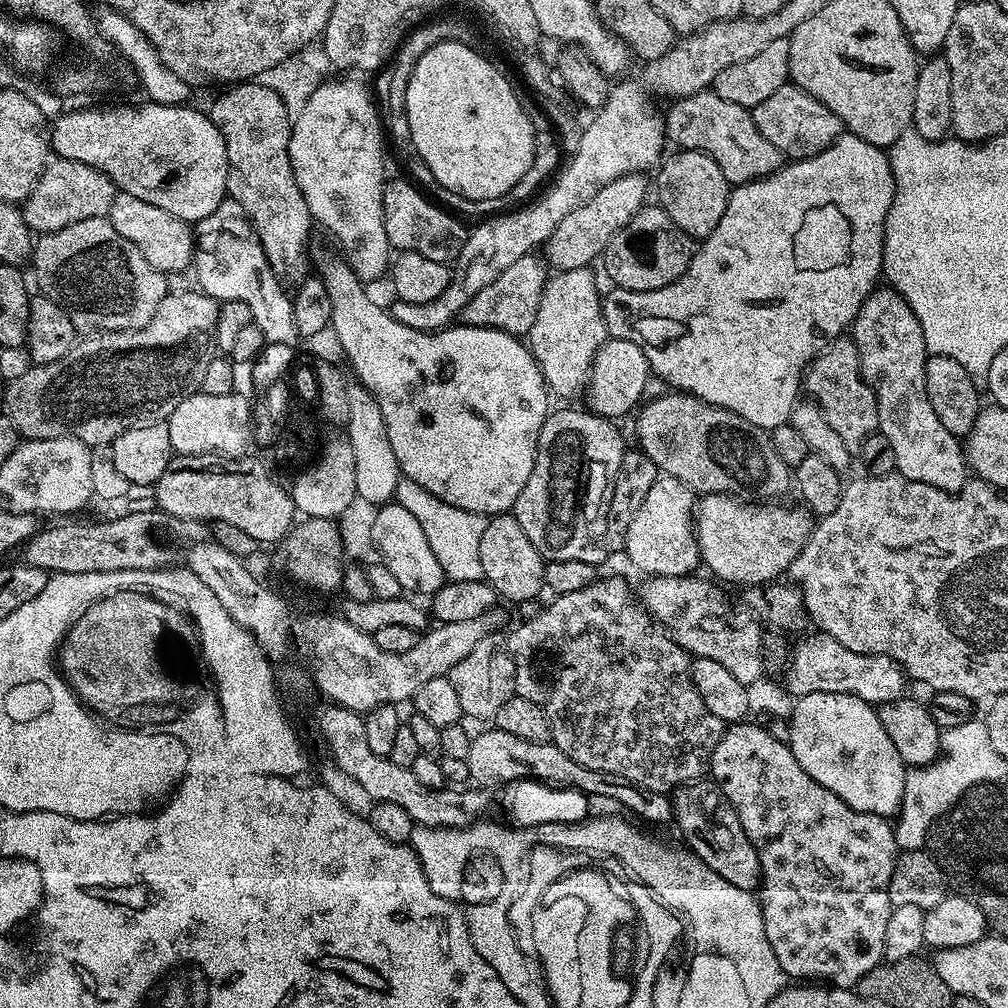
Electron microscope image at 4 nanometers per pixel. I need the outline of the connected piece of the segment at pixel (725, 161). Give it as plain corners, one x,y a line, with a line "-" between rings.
711,90
696,92
693,96
681,96
673,99
668,108
668,117
662,123
667,139
676,143
675,147
689,152
701,152
714,162
718,162
718,170
729,182
729,185
745,184
763,176
776,172
786,158
765,136
758,126
754,126
751,111
734,102
726,102
726,98
718,98

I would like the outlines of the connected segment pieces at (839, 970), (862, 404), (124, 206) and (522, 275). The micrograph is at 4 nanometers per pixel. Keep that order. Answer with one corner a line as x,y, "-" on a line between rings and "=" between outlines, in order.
736,722
725,727
720,735
718,746
714,746
710,761
710,776
720,785
722,794
730,802
734,814
738,814
738,822
742,822
742,830
746,830
746,838
754,846
760,863
760,886
758,899
762,922
766,926
766,938
770,941
770,950
774,950
774,958
778,958
778,966
782,966
785,977
797,976
800,982
827,982
838,988
855,989
856,984
870,970
877,968
884,960
884,943
886,942
886,921
889,920
893,907
888,893
890,874
896,865
898,849
896,833
893,825
883,816
875,816
869,812
855,812
838,794
826,790
802,766
798,766
798,758
794,758
787,744
778,742
778,738
770,738
767,727
749,722
=
852,339
833,340
824,351
819,352
804,373
802,388
812,395
809,397
820,407
826,422
834,426
838,438
847,441
850,436
848,432
856,432
855,439
861,441
877,431
878,402
874,390
864,381
=
117,191
114,203
110,206
108,221
126,238
126,242
134,242
142,258
154,266
154,270
165,274
184,272
194,264
194,228
189,221
174,218
174,214
166,214
159,206
150,206
150,202
142,202
142,198
134,198
134,194
=
529,254
518,258
511,266
506,266
490,286
478,290
470,302
466,302
462,313
463,323
475,328
493,328
509,332
511,336
527,337
530,326
538,314
538,302
542,300
542,290
546,286
550,272
539,255

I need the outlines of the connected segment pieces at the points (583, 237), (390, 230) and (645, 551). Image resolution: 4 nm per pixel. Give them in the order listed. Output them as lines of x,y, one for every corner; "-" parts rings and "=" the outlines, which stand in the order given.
635,172
614,178
614,182
602,186
602,190
598,190
598,194
590,198
590,202
582,202
578,210
570,210
570,214
566,214
562,222
558,222
558,230
554,230
552,237
542,245
543,259
556,272
587,268
593,263
591,260
599,261
610,238
614,238
614,234
618,234
618,230
626,226
626,222
630,222
630,218
634,218
640,208
645,207
644,195
647,192
650,192
647,175
=
389,179
384,185
382,206
389,245
397,253
423,254
426,258
434,258
434,262
448,264
455,261
464,245
466,228
459,224
461,221
451,211
429,199
415,183
405,180
=
663,474
657,475
654,486
650,486
650,490
646,493
646,498
642,501
642,506
638,506
638,514
634,514
634,522
630,522
630,526
624,535
624,547
622,549
623,555
628,555
628,560
636,568
641,568
644,574
648,576
687,576
695,573
701,567
700,551
696,545
696,529
694,527
694,509
696,506
697,497
694,495
692,489
687,488
682,482
678,482
678,478
673,476
665,476

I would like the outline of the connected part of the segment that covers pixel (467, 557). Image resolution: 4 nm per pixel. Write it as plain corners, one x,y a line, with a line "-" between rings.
401,478
398,482
394,500
402,506
402,510
410,510
410,514
414,514
418,526
422,526
422,534
426,534
430,550
434,550
434,558
438,558
438,566
442,566
448,580
474,582
484,579
479,543
482,542
482,530
486,530
489,517
450,506
442,502
442,498
430,494
430,490
422,490
418,482
407,478

